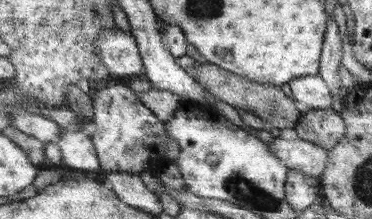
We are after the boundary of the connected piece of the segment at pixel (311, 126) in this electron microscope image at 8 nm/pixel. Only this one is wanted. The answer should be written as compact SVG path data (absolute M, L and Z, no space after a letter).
M333 108L304 111L304 118L296 126L302 140L315 142L326 150L334 148L346 135L346 122L341 114Z

